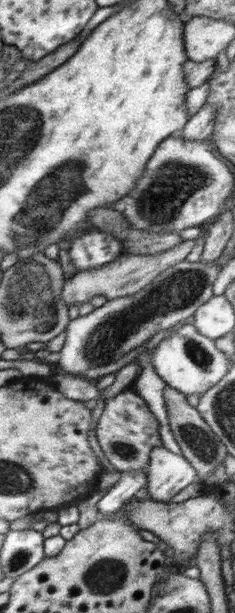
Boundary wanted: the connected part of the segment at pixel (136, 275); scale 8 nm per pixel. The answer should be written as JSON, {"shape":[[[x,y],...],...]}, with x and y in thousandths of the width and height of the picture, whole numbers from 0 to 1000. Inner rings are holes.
{"shape":[[[860,380],[826,390],[779,392],[770,398],[753,398],[719,406],[694,408],[660,414],[557,414],[506,418],[468,432],[421,434],[387,440],[328,442],[311,452],[277,457],[268,468],[260,468],[260,486],[285,501],[294,496],[345,496],[379,491],[400,481],[438,481],[451,489],[481,489],[515,485],[557,485],[591,471],[609,471],[660,449],[677,444],[702,442],[715,436],[753,432],[774,427],[787,418],[830,400],[838,390],[855,390]]]}

